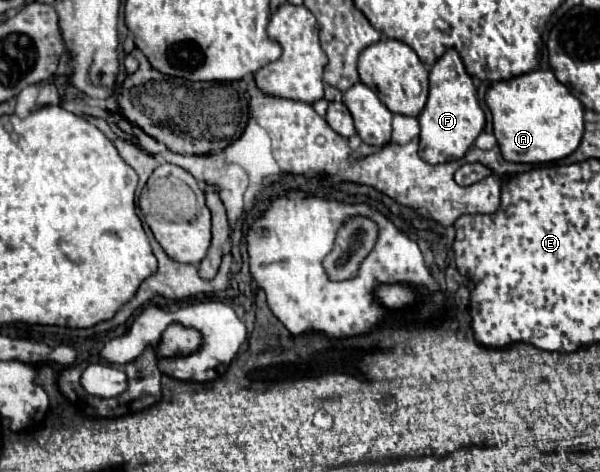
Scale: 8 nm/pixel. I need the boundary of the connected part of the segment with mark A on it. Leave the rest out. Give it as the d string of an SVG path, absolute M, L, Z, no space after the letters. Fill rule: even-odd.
M533 70L509 82L497 82L487 90L485 100L493 114L493 134L507 162L557 162L573 154L581 144L583 104L551 70Z

